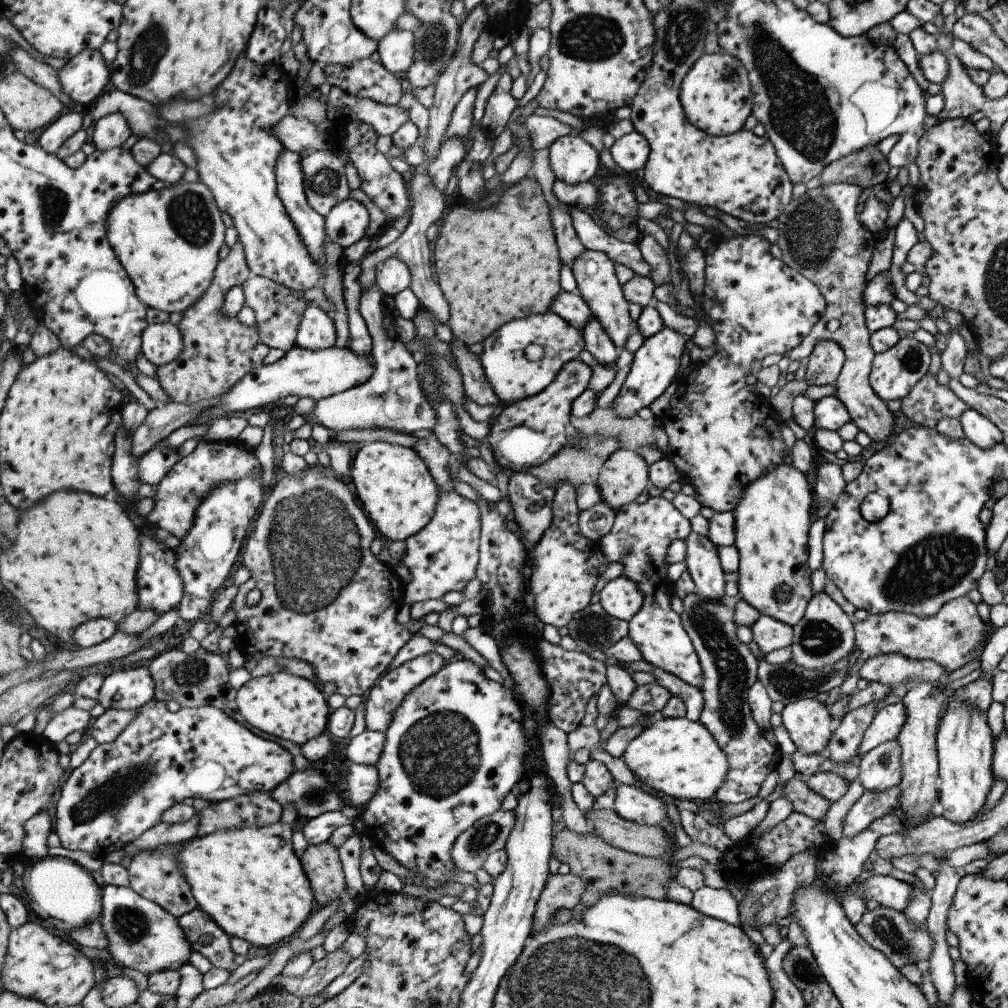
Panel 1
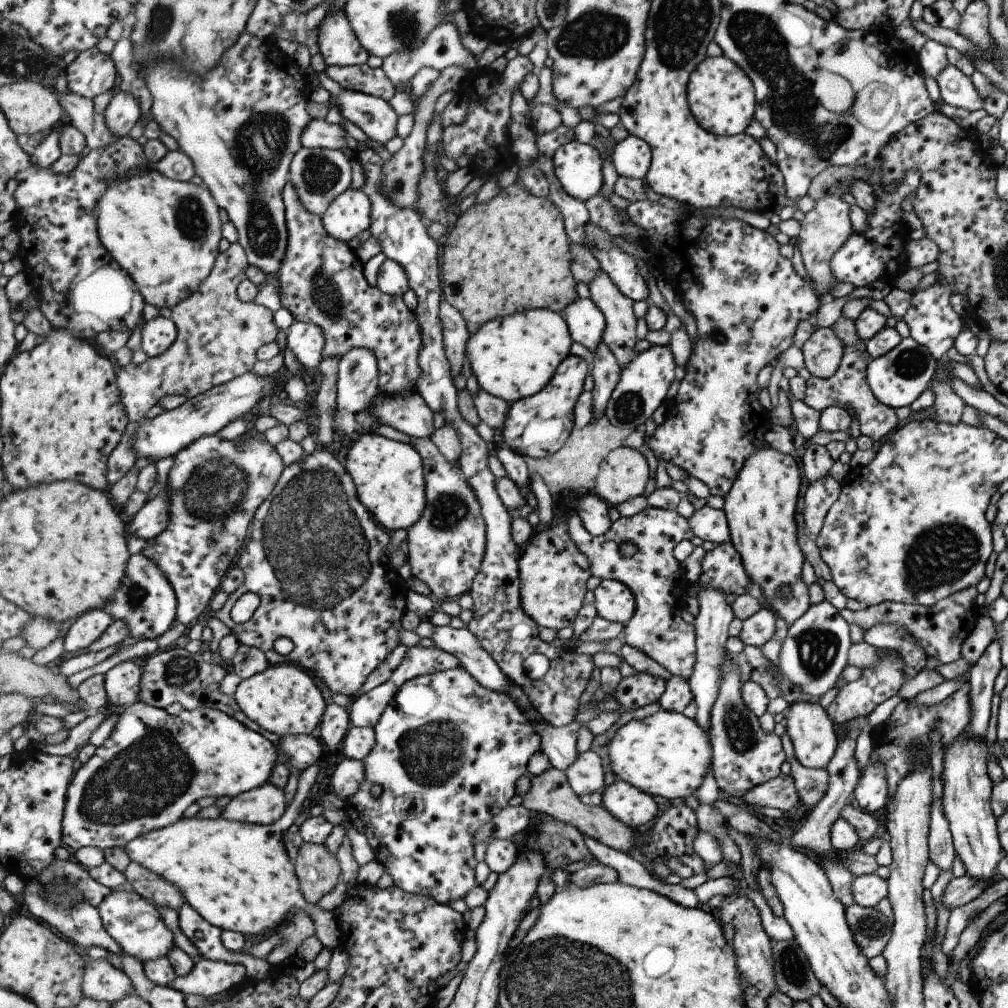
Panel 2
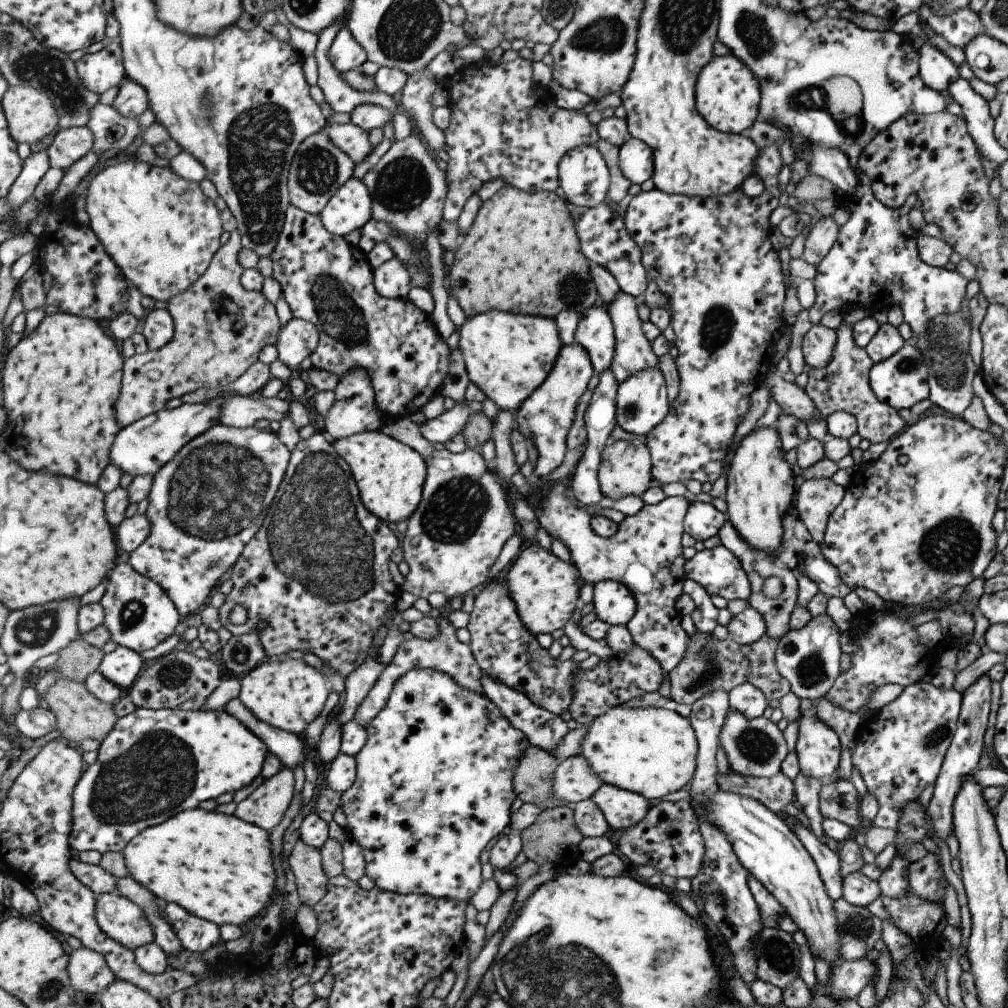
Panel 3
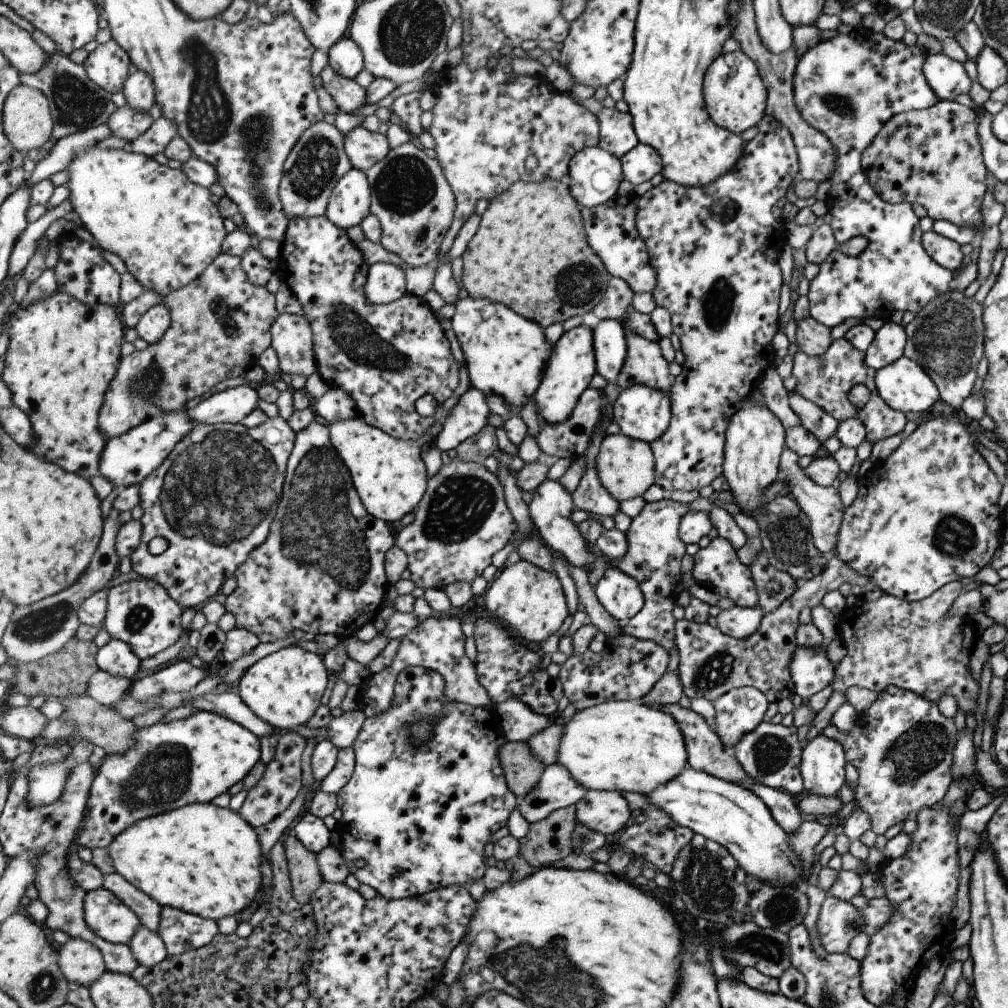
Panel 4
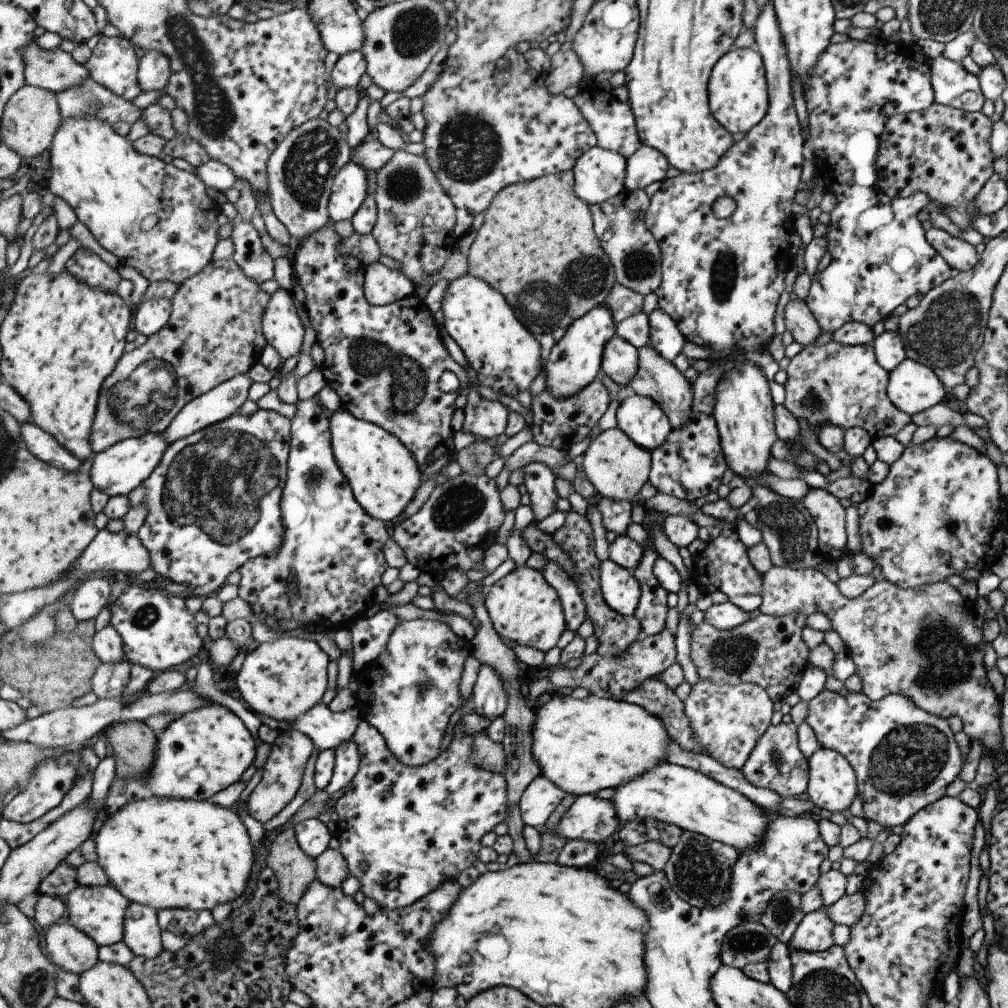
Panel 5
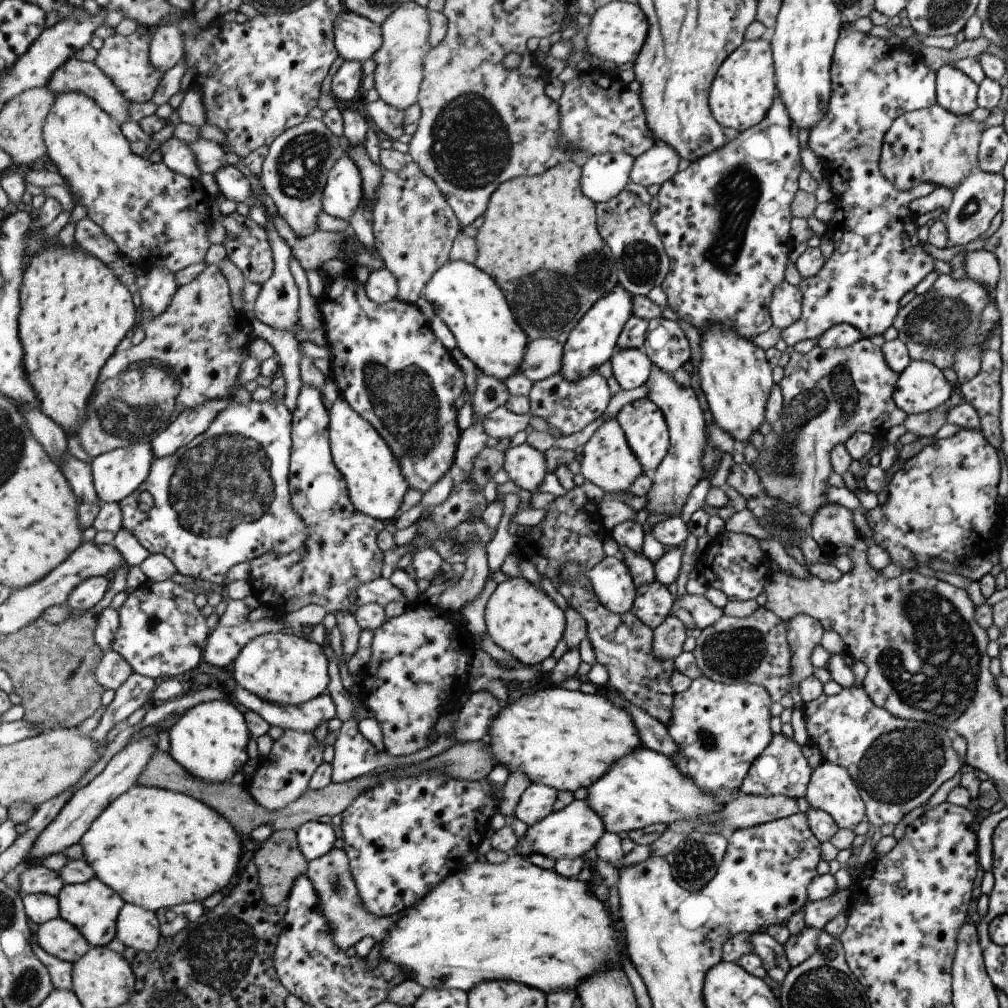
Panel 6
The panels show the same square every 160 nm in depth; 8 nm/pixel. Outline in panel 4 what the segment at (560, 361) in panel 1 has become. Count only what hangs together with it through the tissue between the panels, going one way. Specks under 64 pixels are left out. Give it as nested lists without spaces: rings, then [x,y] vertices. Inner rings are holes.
[[[471,296],[456,303],[451,322],[463,350],[471,386],[486,395],[500,396],[512,414],[521,414],[534,400],[534,394],[542,385],[547,362],[554,353],[554,345],[547,342],[544,328],[503,303]]]

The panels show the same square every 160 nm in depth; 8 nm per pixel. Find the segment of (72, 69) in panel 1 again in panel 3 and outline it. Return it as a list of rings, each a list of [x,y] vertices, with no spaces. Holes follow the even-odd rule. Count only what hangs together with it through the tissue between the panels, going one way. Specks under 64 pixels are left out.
[[[118,39],[95,54],[84,54],[76,64],[83,84],[99,95],[109,88],[120,88],[129,79]]]

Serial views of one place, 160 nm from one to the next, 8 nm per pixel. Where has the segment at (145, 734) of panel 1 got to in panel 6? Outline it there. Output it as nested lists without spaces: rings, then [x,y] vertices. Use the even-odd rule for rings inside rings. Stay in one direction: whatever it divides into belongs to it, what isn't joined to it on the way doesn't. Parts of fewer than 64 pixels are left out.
[[[208,701],[188,709],[169,730],[169,754],[195,778],[208,783],[229,782],[248,765],[249,740],[253,738],[246,715],[231,702]]]

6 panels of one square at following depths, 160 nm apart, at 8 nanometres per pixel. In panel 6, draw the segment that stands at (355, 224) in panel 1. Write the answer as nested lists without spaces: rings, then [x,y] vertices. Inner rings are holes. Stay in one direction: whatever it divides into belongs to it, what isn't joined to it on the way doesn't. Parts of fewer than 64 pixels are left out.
[[[348,154],[338,160],[331,169],[324,192],[324,210],[335,218],[349,222],[362,204],[365,182],[362,170]]]

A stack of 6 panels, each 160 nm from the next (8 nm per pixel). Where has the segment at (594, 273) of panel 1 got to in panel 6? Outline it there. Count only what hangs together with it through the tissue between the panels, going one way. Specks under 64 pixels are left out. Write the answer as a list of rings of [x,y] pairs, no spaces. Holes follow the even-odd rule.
[[[654,366],[653,374],[647,382],[649,387],[648,397],[661,407],[666,415],[670,427],[670,449],[663,460],[662,465],[652,473],[653,486],[651,492],[647,494],[647,504],[645,509],[648,514],[657,512],[659,514],[669,514],[669,518],[675,513],[681,512],[685,504],[685,498],[689,490],[701,480],[703,476],[703,454],[705,454],[705,436],[703,436],[703,414],[701,408],[695,400],[695,392],[687,386],[675,384],[672,374],[667,374],[663,370]]]

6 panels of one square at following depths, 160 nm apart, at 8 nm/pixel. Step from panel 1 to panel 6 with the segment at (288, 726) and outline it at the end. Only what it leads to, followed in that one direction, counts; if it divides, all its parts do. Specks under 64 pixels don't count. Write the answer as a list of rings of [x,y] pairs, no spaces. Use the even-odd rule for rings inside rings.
[[[298,630],[254,638],[232,664],[234,679],[241,687],[266,701],[285,706],[305,705],[327,692],[331,682],[330,666],[324,645],[301,637]]]

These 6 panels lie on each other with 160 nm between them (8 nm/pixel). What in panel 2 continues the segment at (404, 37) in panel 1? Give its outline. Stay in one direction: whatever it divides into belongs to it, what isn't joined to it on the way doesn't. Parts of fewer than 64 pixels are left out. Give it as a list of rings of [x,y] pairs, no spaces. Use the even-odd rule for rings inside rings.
[[[448,11],[445,14],[442,23],[437,26],[437,28],[434,28],[434,31],[429,34],[422,45],[405,52],[394,52],[383,59],[382,67],[387,73],[387,76],[395,84],[410,82],[410,80],[413,80],[413,76],[419,74],[419,70],[425,68],[425,66],[439,71],[455,65],[464,66],[467,71],[477,68],[478,56],[471,54],[469,50],[463,48],[463,44],[461,44],[461,36],[463,34],[459,33],[457,26],[455,26],[455,22],[453,22],[453,13],[454,12]]]

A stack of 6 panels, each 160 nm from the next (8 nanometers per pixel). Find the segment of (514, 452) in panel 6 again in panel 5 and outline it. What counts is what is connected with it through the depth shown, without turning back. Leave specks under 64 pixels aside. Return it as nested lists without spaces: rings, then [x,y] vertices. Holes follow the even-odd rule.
[[[531,463],[524,468],[526,482],[524,490],[530,496],[530,506],[535,521],[545,520],[557,510],[557,488],[555,488],[555,472],[543,463]]]

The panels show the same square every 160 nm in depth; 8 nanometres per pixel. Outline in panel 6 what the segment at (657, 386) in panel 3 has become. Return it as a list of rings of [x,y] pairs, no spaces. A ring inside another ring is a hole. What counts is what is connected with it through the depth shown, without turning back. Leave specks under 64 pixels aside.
[[[649,397],[626,404],[617,414],[617,419],[626,431],[627,440],[641,462],[645,473],[652,475],[667,456],[670,449],[670,427],[666,415],[658,404]]]

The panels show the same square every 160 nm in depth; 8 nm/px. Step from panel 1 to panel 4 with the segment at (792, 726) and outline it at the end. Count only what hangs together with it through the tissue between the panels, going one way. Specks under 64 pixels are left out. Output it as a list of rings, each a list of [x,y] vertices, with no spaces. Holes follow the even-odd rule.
[[[823,733],[816,734],[810,740],[803,742],[800,752],[799,774],[802,778],[803,788],[810,792],[811,795],[829,796],[837,793],[841,785],[845,783],[845,770],[843,769],[845,763],[846,758],[841,743],[834,738],[826,737]]]

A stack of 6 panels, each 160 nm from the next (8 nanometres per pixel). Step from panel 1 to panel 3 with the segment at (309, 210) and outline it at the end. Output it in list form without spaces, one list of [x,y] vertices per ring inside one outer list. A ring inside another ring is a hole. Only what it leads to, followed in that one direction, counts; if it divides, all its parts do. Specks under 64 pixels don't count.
[[[291,205],[282,237],[270,258],[274,264],[272,276],[281,284],[284,300],[293,316],[314,323],[319,330],[320,342],[308,364],[333,372],[339,378],[351,370],[365,368],[371,376],[377,406],[389,420],[421,412],[431,398],[443,393],[452,350],[439,336],[431,316],[410,299],[389,299],[379,294],[374,284],[370,254],[327,230],[321,213],[307,213]]]

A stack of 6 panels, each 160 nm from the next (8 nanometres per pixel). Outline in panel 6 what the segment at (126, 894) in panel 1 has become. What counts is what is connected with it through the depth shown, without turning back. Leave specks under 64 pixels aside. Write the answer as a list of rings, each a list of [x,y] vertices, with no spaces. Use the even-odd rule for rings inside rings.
[[[96,877],[82,884],[69,884],[59,892],[58,898],[60,917],[77,927],[92,947],[108,947],[117,939],[118,917],[126,903],[106,883]]]

